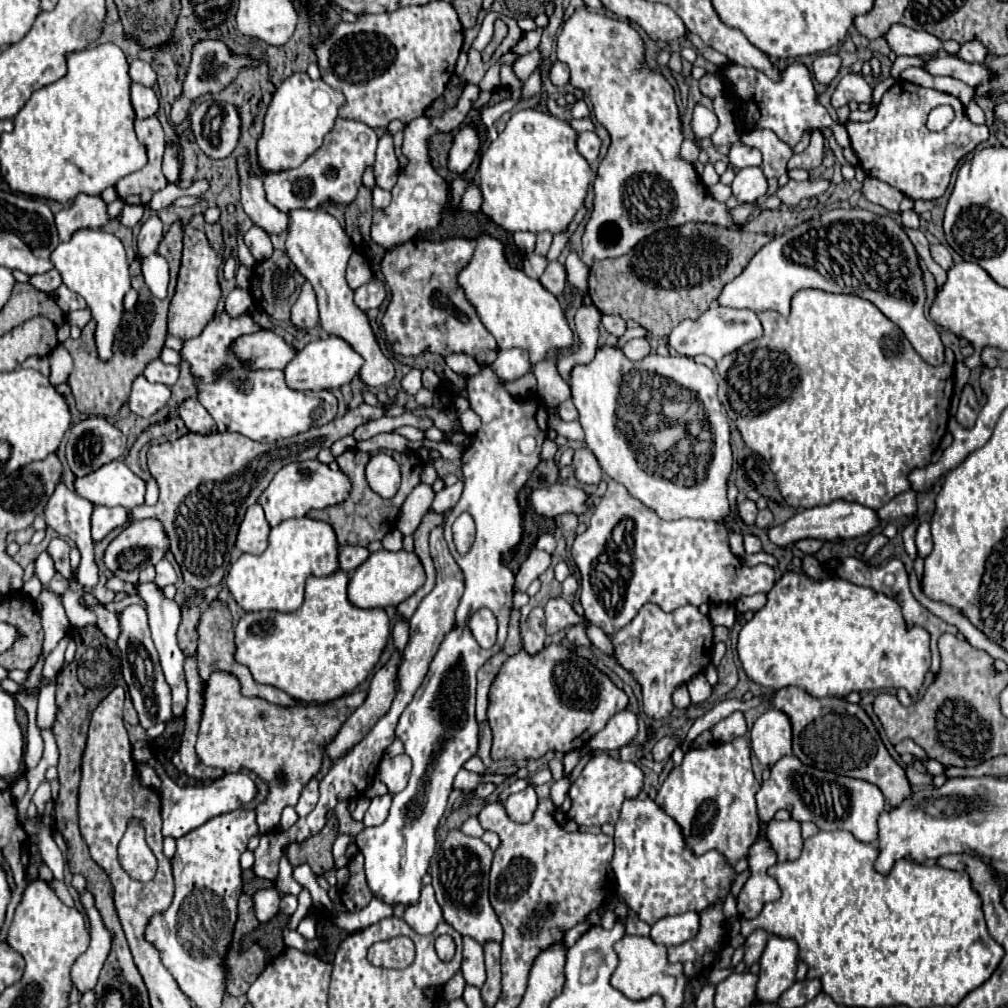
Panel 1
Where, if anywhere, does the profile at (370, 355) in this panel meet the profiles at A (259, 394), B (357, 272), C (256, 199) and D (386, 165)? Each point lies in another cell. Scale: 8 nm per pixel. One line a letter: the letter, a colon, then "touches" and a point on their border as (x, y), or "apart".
A: apart
B: touches (345, 272)
C: touches (288, 221)
D: apart

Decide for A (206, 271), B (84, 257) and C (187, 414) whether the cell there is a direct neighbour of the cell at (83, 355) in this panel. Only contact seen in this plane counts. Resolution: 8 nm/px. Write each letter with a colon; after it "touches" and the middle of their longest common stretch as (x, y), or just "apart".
A: touches (176, 280)
B: touches (113, 342)
C: apart

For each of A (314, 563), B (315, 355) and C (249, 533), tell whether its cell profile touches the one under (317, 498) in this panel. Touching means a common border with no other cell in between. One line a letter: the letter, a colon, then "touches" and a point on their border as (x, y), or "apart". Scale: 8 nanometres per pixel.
A: touches (288, 518)
B: apart
C: touches (264, 514)

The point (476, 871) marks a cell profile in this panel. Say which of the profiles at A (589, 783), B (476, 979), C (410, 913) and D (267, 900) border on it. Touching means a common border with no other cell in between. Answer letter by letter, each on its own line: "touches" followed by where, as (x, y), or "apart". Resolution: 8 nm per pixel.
A: apart
B: touches (472, 938)
C: touches (437, 902)
D: apart

